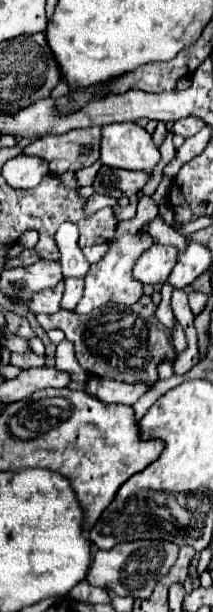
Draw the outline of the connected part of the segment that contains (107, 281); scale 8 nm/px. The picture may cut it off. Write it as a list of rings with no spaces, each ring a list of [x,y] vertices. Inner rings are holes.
[[[142,231],[142,233],[126,233],[122,237],[116,239],[116,243],[110,245],[108,253],[90,267],[88,275],[86,275],[86,289],[84,289],[84,297],[80,299],[78,307],[74,309],[76,313],[90,313],[92,309],[100,307],[106,301],[116,301],[116,303],[124,303],[124,305],[132,305],[142,297],[142,283],[138,283],[138,279],[134,279],[132,269],[134,263],[138,261],[138,257],[154,243],[152,235]]]

